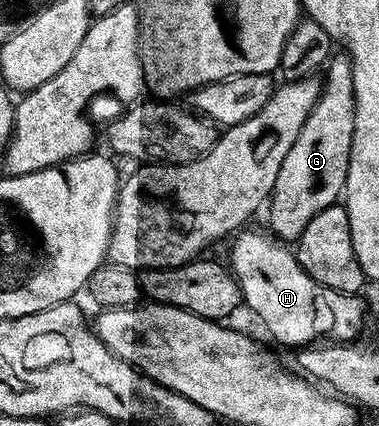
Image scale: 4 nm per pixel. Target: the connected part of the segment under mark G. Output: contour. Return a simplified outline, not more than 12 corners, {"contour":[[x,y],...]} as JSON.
{"contour":[[333,55],[266,213],[299,240],[341,199],[354,142],[352,62]]}

